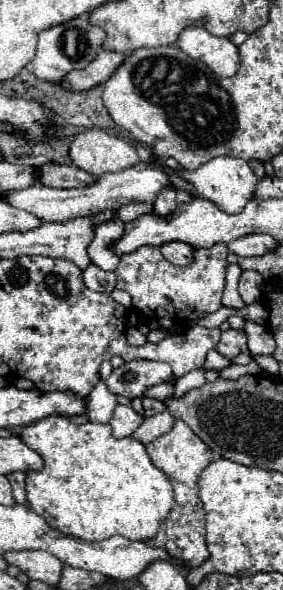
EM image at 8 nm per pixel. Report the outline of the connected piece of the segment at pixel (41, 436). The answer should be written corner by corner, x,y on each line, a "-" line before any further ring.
46,416
22,430
26,446
36,450
44,458
40,472
26,474
26,490
30,508
44,516
52,528
68,536
76,536
88,542
104,540
120,534
130,540
150,540
156,536
160,524
174,508
174,492
168,476
156,468
146,452
146,446
134,438
114,438
110,424
72,424
64,416

